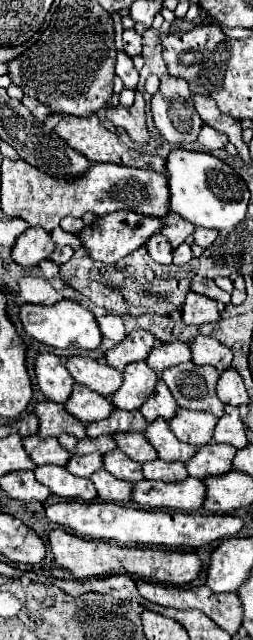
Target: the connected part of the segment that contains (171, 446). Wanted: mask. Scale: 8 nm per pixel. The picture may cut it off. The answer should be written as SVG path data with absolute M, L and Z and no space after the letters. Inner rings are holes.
M155 419L153 423L149 423L149 427L143 431L143 435L145 435L145 439L151 441L159 459L163 459L163 461L185 463L195 453L195 447L189 447L187 443L177 443L177 439L173 439L173 433L169 431L169 425L165 419Z

